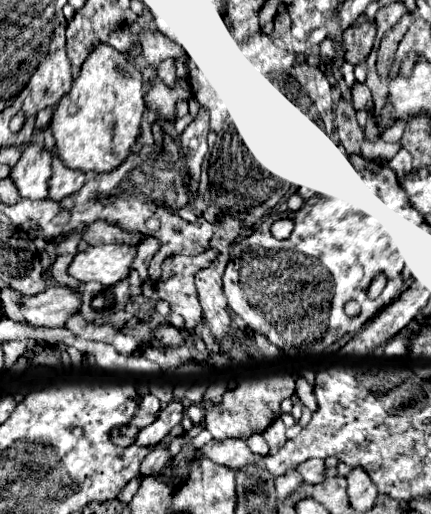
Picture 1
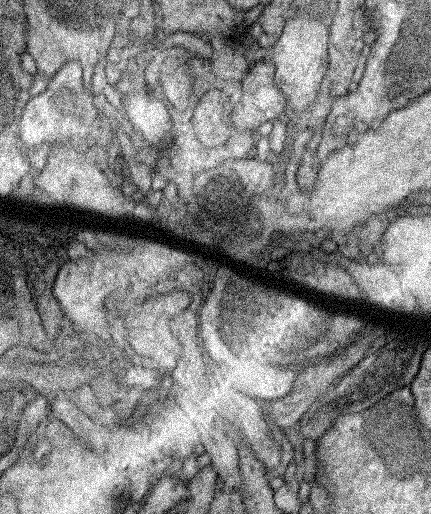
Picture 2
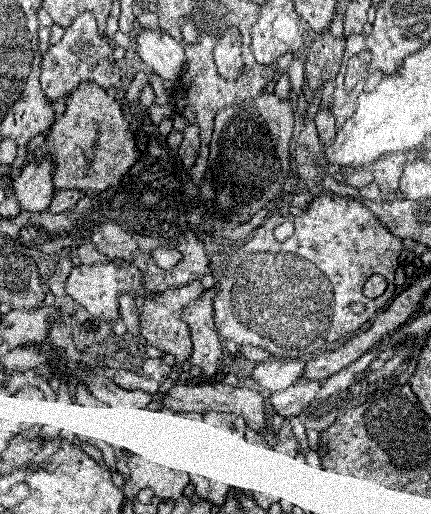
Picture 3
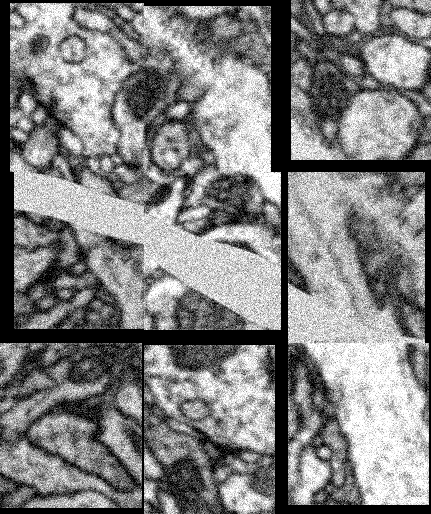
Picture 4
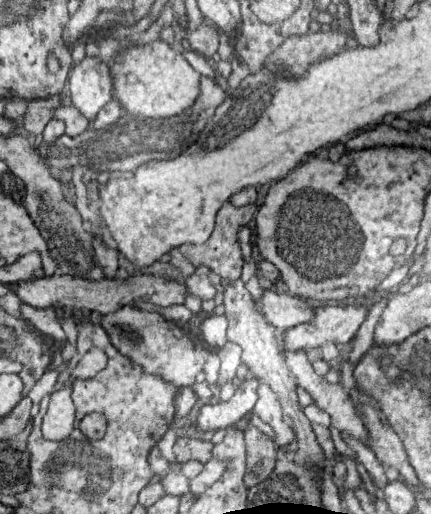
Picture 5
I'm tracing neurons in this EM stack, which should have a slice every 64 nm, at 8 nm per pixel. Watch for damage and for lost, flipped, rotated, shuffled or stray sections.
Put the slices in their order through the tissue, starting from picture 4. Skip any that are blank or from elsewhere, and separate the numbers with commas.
4, 5, 2, 3, 1

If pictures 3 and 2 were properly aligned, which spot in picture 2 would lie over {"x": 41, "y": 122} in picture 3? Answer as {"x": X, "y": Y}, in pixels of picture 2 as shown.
{"x": 21, "y": 175}

